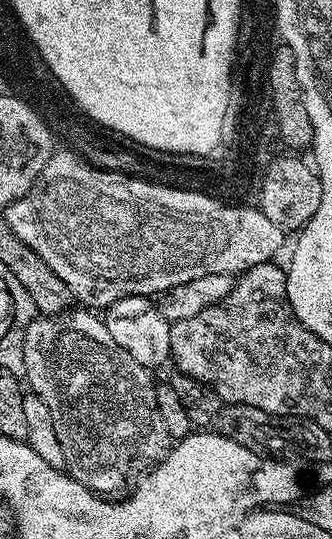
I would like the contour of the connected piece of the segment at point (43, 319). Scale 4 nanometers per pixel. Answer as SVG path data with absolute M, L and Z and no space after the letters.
M68 311L58 315L39 315L22 330L22 376L31 384L30 392L45 399L53 415L61 451L65 451L65 469L92 493L119 495L128 488L127 476L134 465L151 467L171 452L173 439L165 429L161 411L157 411L156 378L129 351L117 347L102 316L91 311Z

